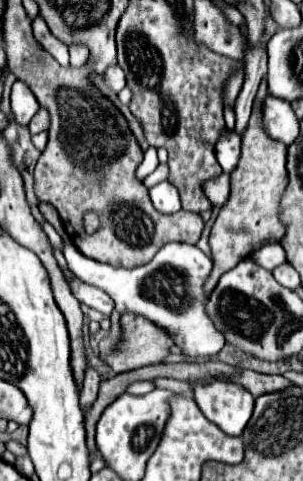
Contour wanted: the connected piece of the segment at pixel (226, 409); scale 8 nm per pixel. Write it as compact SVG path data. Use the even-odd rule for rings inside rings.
M211 381L195 385L195 403L201 413L221 431L239 437L251 419L251 393L231 381Z

